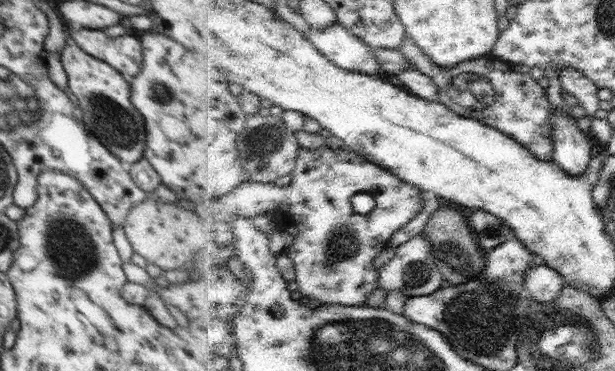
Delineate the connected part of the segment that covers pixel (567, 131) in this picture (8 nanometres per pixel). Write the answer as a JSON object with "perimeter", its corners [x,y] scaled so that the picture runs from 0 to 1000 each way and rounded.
{"perimeter":[[[899,288],[899,364],[902,434],[925,469],[950,472],[964,426],[964,388],[953,356],[941,345],[941,329],[922,302]]]}

